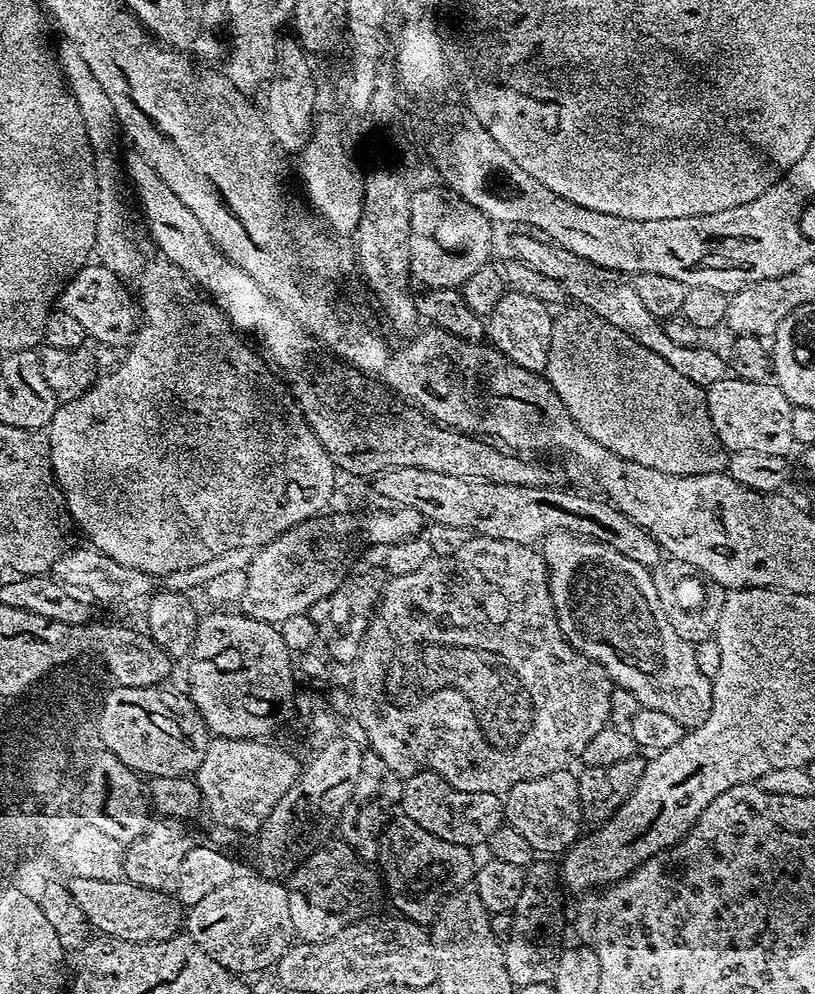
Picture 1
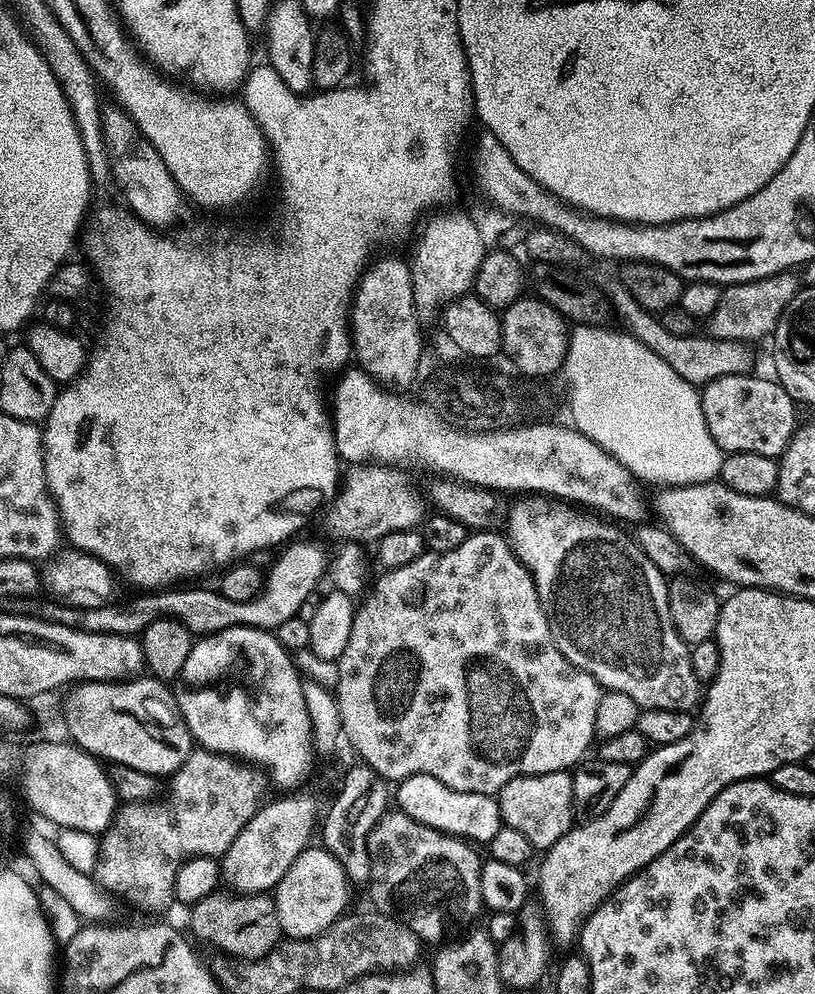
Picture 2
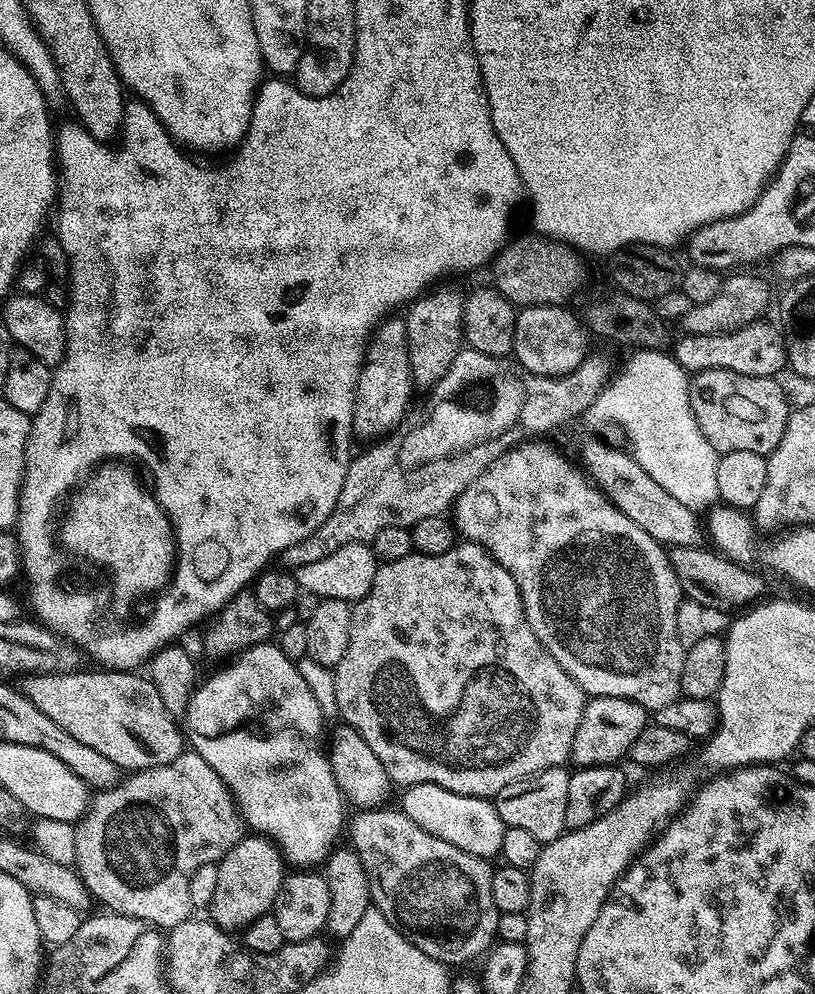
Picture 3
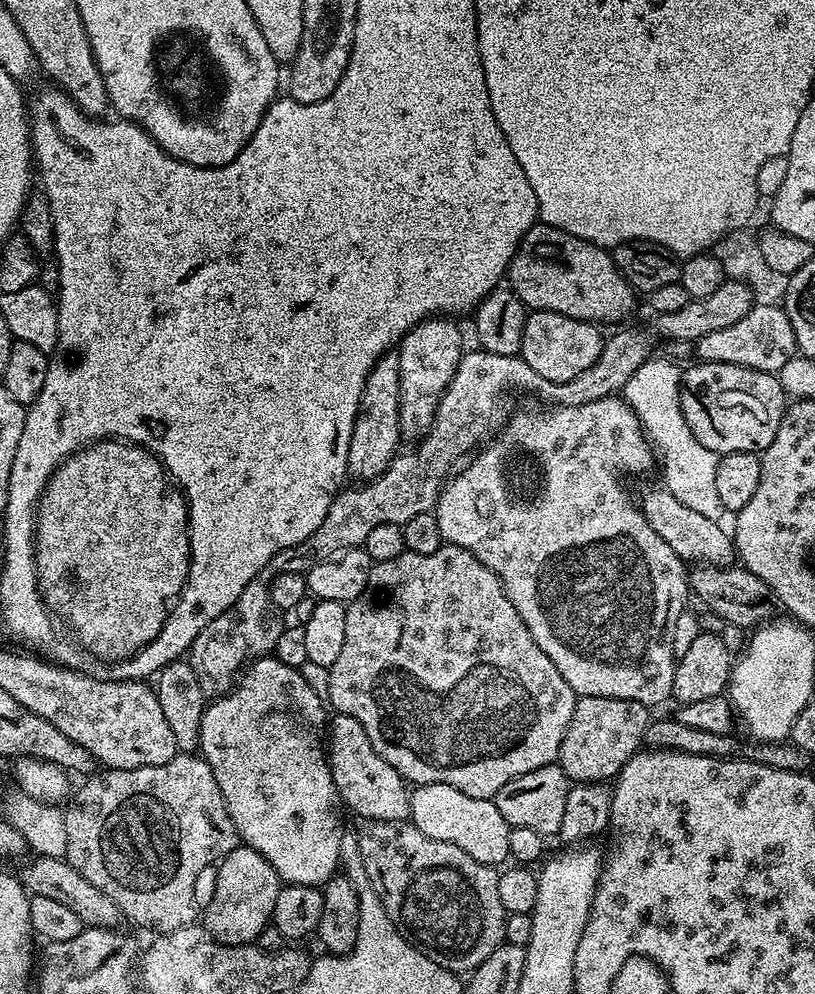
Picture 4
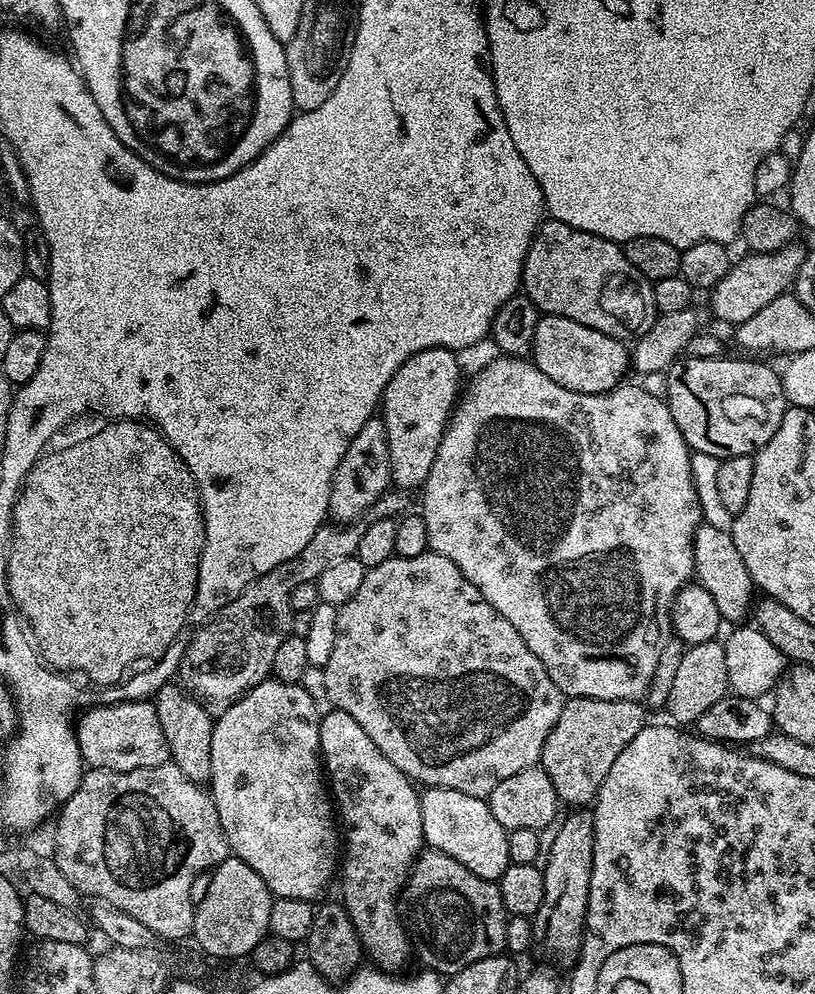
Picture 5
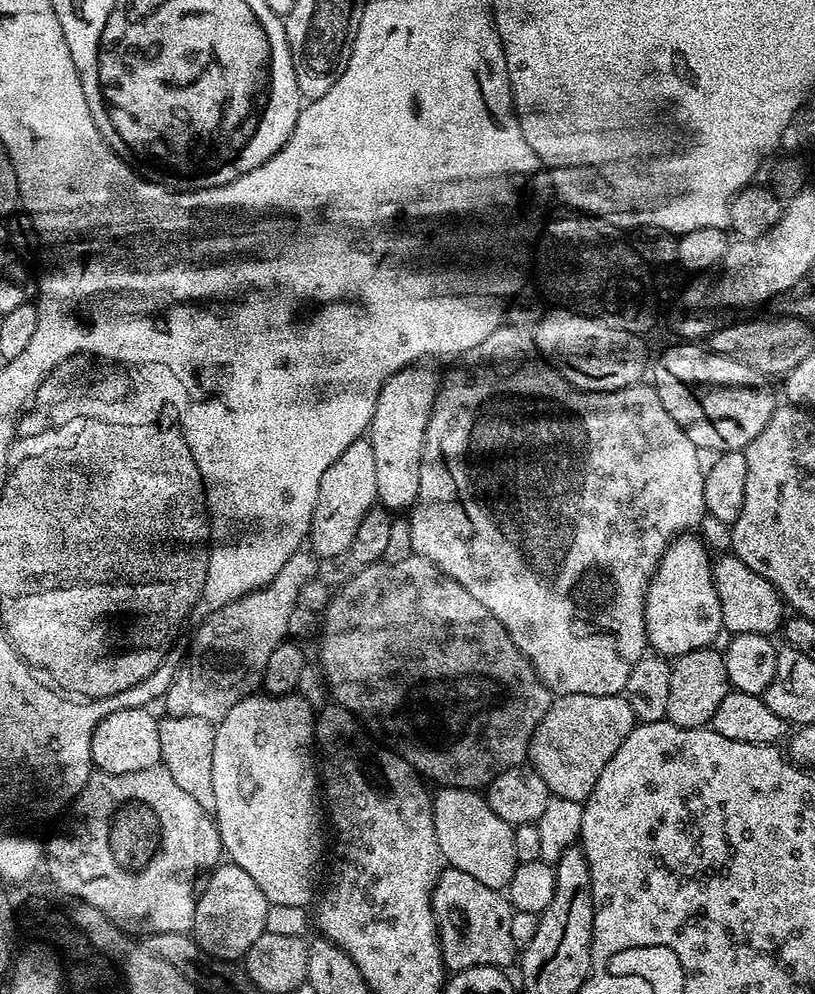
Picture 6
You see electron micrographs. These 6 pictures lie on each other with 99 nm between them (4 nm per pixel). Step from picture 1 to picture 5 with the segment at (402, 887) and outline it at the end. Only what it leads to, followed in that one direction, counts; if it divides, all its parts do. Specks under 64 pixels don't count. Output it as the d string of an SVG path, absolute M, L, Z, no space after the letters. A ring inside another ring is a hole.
M435 850L421 851L408 873L402 889L402 912L406 917L406 927L414 934L414 952L425 969L449 977L458 970L466 970L482 958L505 951L506 922L510 913L504 908L499 883L478 878L462 864L445 852Z

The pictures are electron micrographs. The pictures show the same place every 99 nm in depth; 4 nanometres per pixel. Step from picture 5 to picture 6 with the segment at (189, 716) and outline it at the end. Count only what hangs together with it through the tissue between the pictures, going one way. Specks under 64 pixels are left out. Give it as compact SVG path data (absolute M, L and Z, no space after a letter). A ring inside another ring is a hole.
M165 715L159 721L160 729L158 738L160 739L160 763L202 806L202 810L215 813L214 806L214 738L216 737L216 724L206 718L190 718L189 716Z

